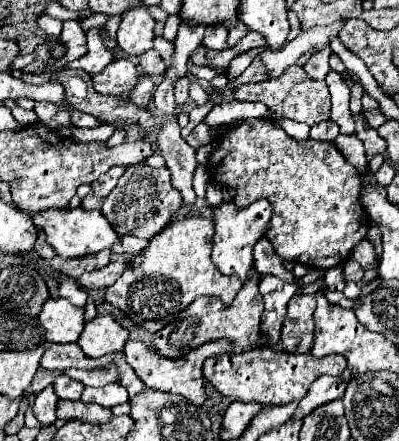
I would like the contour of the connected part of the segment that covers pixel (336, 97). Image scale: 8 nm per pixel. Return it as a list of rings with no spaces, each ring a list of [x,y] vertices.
[[[329,71],[325,83],[331,93],[331,119],[341,127],[341,133],[353,133],[355,127],[349,111],[349,87],[335,71]]]

